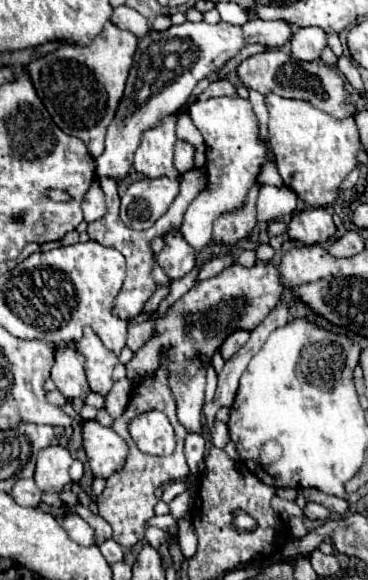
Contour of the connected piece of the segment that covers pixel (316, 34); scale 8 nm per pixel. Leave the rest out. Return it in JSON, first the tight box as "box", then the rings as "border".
{"box":[291,27,327,61],"border":[[[299,27],[291,35],[291,57],[297,61],[315,61],[327,45],[325,31],[317,27]]]}

